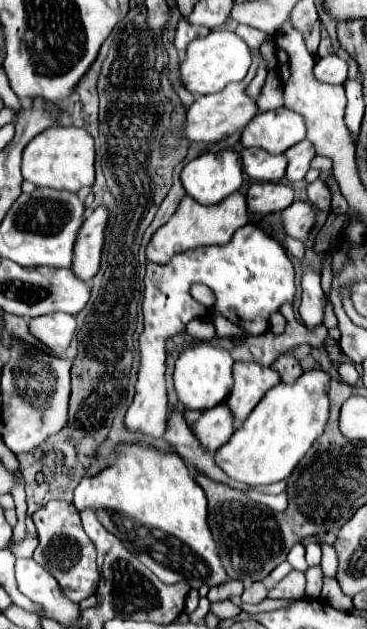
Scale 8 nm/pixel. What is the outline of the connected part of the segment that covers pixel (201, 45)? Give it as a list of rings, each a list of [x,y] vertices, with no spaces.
[[[210,31],[206,37],[198,37],[186,49],[184,61],[180,63],[180,79],[184,87],[196,95],[210,95],[222,91],[228,83],[242,81],[248,73],[252,59],[250,49],[244,39],[240,39],[234,31]]]

